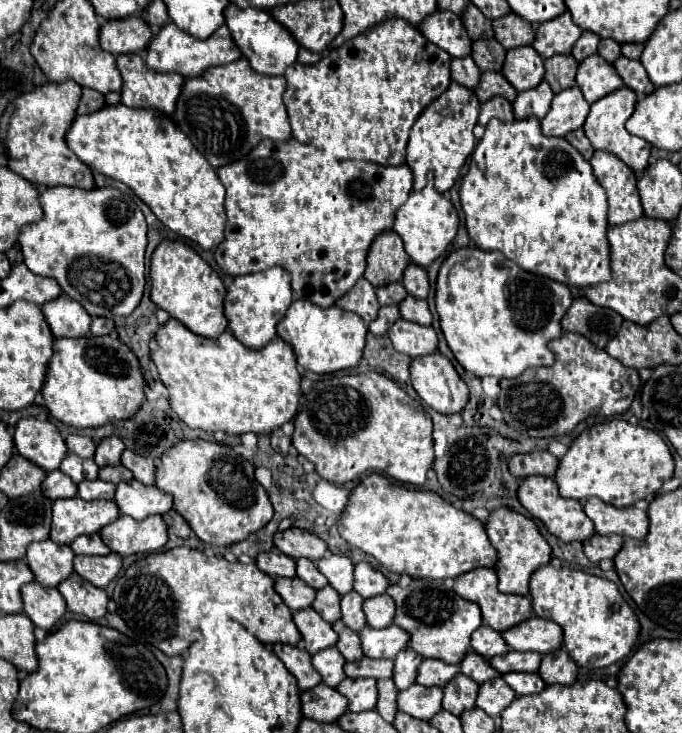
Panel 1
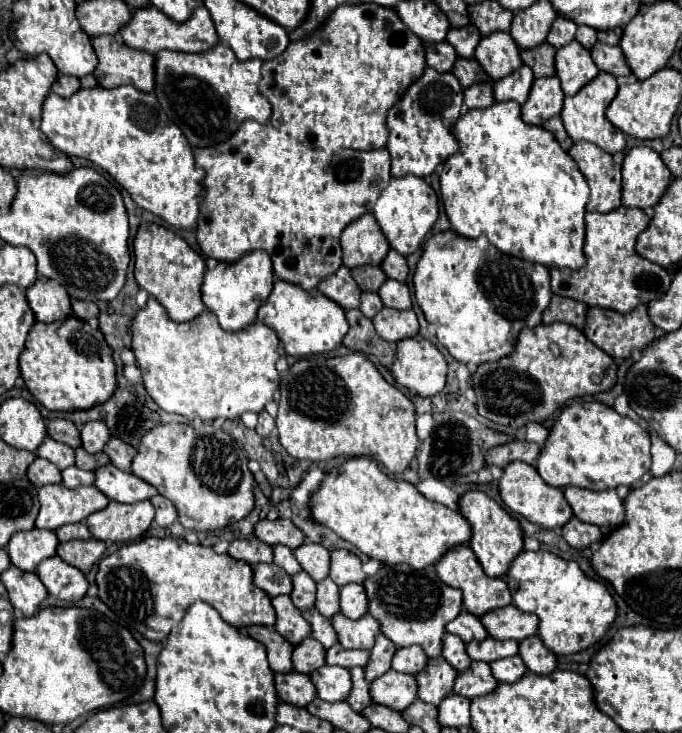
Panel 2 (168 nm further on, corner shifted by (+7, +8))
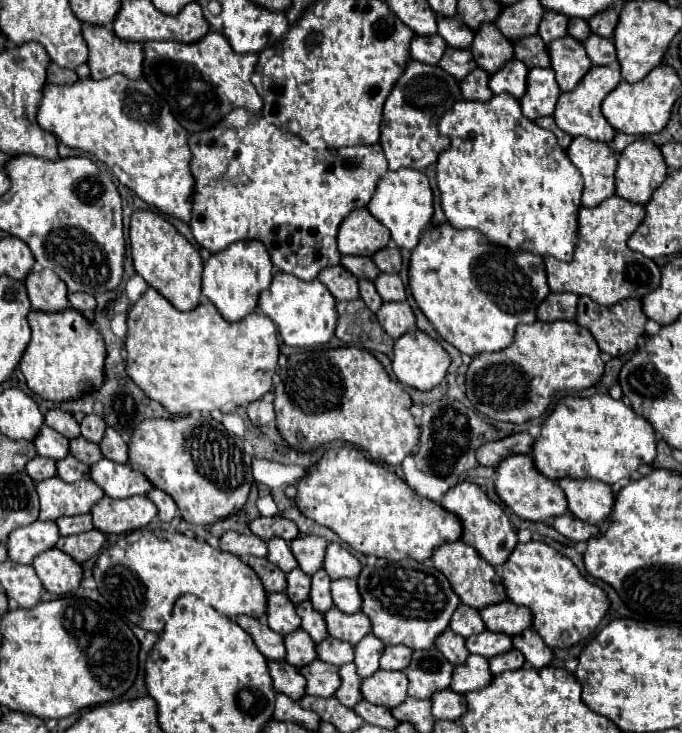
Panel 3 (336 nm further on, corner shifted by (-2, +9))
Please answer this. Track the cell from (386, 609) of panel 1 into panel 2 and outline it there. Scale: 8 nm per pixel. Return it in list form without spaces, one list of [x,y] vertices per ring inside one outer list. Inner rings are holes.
[[[350,583],[340,589],[340,603],[342,613],[350,619],[360,619],[368,613],[368,595],[362,585]]]

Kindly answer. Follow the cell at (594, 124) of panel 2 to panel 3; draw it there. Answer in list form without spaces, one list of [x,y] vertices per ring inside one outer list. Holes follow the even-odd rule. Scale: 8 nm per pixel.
[[[593,66],[585,78],[571,90],[571,92],[561,92],[559,94],[559,100],[555,104],[555,112],[553,112],[553,118],[555,118],[555,124],[571,134],[573,138],[575,136],[587,136],[591,140],[603,140],[603,142],[611,142],[613,140],[613,134],[615,130],[611,128],[611,124],[605,120],[605,116],[601,114],[601,102],[603,98],[621,82],[621,74],[619,70],[611,70],[607,66]]]

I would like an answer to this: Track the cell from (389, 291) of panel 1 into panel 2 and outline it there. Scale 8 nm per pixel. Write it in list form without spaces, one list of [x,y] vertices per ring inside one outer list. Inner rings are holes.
[[[358,267],[358,269],[352,269],[352,277],[360,285],[362,291],[378,291],[384,285],[384,281],[388,279],[386,273],[380,271],[380,267]]]

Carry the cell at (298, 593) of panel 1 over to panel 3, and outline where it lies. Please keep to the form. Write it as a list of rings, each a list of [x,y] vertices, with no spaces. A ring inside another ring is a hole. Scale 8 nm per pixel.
[[[247,556],[247,566],[251,566],[255,570],[255,574],[259,576],[259,580],[263,582],[263,588],[267,592],[283,592],[287,588],[285,572],[281,572],[277,566],[271,566],[271,562],[267,562],[267,558]]]

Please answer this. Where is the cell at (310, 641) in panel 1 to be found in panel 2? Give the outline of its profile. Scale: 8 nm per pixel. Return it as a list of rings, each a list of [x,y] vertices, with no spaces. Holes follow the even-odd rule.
[[[290,595],[274,597],[272,605],[276,609],[276,629],[284,639],[288,639],[292,645],[298,645],[302,639],[310,637],[312,627],[302,617],[300,609],[294,607]]]

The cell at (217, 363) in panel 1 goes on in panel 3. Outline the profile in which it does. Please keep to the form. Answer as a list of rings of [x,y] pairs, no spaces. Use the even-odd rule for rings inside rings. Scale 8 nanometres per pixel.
[[[147,288],[147,292],[129,308],[127,312],[127,336],[125,336],[127,360],[125,368],[129,378],[151,398],[157,400],[167,412],[177,416],[187,416],[189,412],[211,412],[215,408],[233,406],[259,400],[271,390],[271,378],[277,366],[279,346],[277,330],[271,318],[259,312],[251,312],[241,322],[227,322],[215,310],[207,298],[199,302],[195,310],[179,312],[171,302],[167,302],[157,290]]]

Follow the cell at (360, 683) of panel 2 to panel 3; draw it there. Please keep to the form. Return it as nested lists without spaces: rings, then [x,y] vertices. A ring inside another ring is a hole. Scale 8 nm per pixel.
[[[343,664],[339,668],[339,678],[341,678],[341,686],[339,690],[335,692],[335,698],[347,706],[347,708],[353,708],[357,702],[363,700],[363,696],[359,694],[359,676],[355,672],[355,664]]]

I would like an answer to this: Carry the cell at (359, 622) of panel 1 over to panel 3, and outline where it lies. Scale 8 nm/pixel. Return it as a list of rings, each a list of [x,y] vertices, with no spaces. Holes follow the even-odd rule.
[[[317,570],[317,572],[311,576],[309,600],[311,600],[313,608],[315,608],[317,612],[321,612],[321,614],[325,614],[325,612],[333,606],[329,584],[331,584],[331,580],[327,578],[327,572],[325,572],[325,570]]]

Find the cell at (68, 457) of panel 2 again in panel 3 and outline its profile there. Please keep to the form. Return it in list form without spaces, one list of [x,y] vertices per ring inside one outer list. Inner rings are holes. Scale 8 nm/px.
[[[41,426],[39,434],[35,436],[33,440],[35,448],[37,448],[37,454],[39,456],[47,456],[47,458],[53,458],[53,460],[59,460],[59,458],[65,458],[69,454],[67,450],[67,444],[69,440],[65,436],[61,436],[59,432],[51,430],[49,426]]]

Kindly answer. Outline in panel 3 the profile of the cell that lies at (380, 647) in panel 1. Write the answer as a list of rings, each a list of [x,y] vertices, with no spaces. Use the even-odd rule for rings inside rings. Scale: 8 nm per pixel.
[[[335,606],[325,614],[325,622],[327,622],[327,632],[331,638],[339,638],[349,644],[359,642],[359,638],[367,636],[371,630],[371,622],[367,622],[367,616],[363,612],[343,614]]]

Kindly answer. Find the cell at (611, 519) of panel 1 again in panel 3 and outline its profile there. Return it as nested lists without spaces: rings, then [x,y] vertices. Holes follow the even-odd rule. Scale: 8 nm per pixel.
[[[561,478],[559,486],[567,496],[569,512],[583,522],[601,524],[613,510],[611,486],[595,478]]]

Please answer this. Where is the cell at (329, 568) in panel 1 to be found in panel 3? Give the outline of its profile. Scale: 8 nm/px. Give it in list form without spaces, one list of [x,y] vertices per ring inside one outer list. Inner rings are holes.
[[[299,536],[291,542],[291,552],[305,574],[315,574],[323,566],[323,550],[327,540],[321,536]]]

